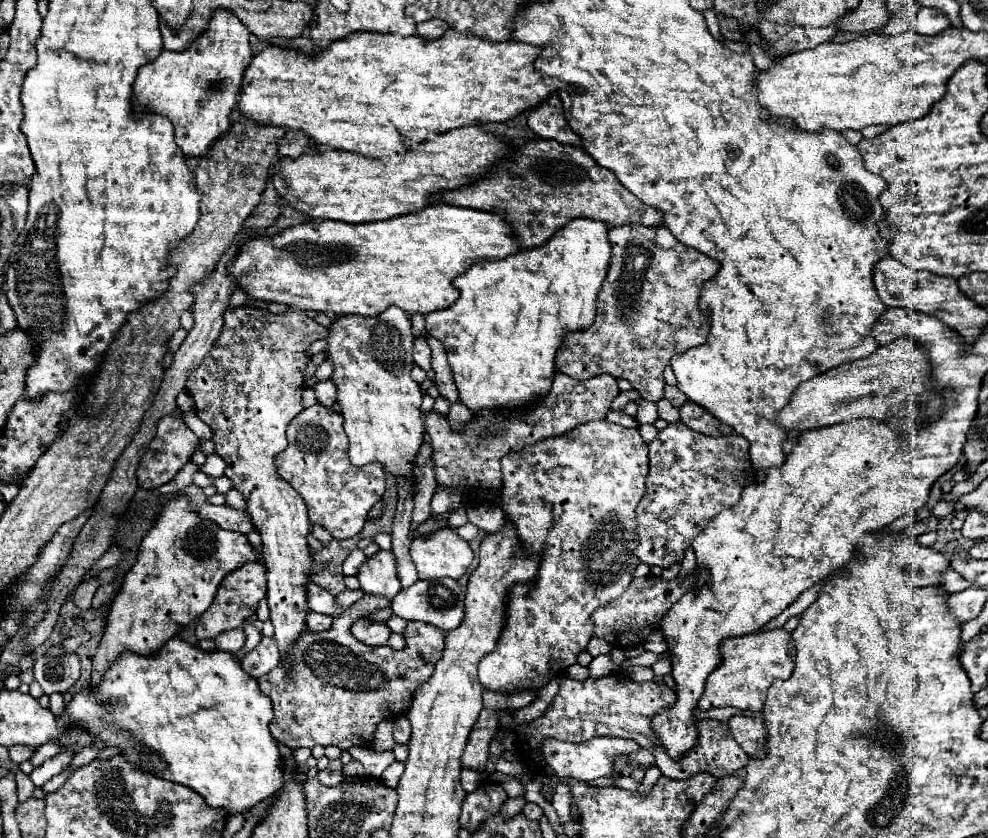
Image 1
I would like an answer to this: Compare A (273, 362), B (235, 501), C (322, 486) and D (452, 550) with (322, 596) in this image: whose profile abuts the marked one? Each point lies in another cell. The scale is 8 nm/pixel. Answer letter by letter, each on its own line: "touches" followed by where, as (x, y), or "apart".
A: touches (306, 595)
B: apart
C: apart
D: apart

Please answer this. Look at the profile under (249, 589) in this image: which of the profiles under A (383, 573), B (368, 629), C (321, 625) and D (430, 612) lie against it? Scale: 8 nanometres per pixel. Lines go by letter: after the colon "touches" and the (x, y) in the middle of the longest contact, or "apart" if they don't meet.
A: apart
B: apart
C: apart
D: apart

